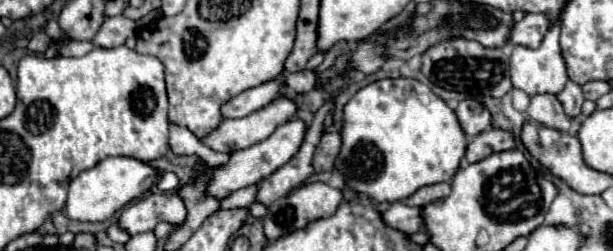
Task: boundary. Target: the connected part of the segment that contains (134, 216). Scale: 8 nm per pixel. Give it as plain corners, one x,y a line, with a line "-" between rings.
177,193
173,195
149,195
147,199
141,199
139,203
133,203
131,207
125,207
119,225
127,229
131,235
153,231
159,221
167,221
173,227
179,227
185,223
187,209

